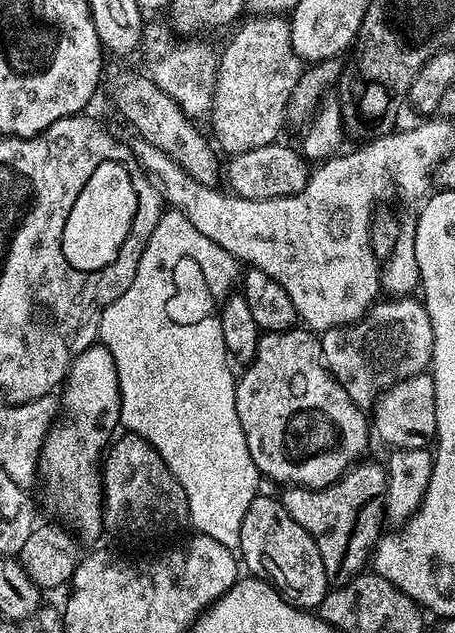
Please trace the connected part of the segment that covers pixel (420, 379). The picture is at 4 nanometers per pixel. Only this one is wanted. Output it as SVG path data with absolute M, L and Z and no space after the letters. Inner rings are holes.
M428 372L412 375L392 384L379 393L372 405L372 430L380 441L390 450L425 450L429 445L427 438L436 436L435 386L434 378Z

